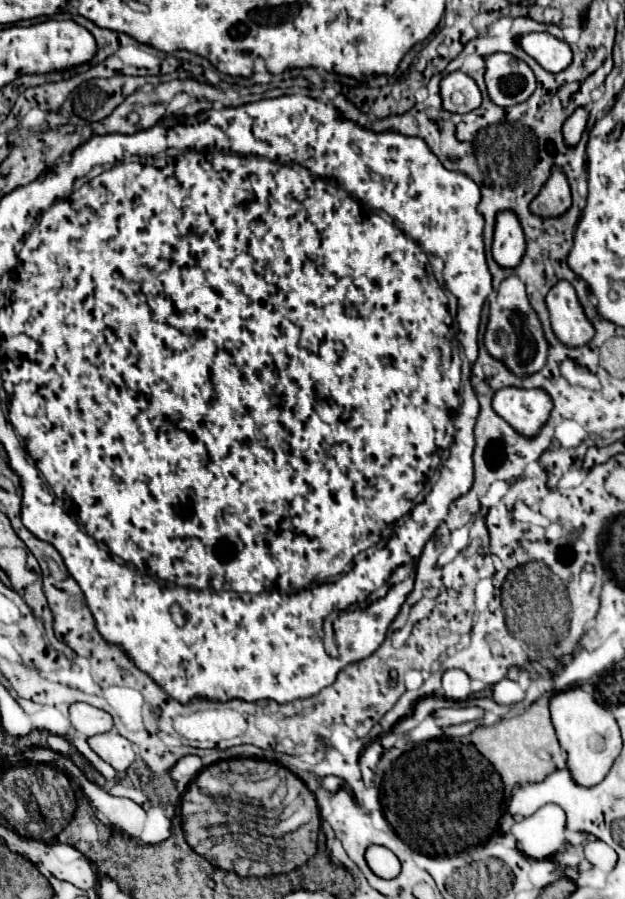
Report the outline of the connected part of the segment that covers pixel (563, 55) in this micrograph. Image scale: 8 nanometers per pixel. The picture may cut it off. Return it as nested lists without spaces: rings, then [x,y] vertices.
[[[528,33],[522,37],[522,49],[534,57],[546,71],[560,73],[572,63],[570,47],[550,33]]]

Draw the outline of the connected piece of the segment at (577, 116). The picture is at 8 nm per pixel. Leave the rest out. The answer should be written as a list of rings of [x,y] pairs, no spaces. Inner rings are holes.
[[[582,107],[576,109],[576,111],[564,121],[562,133],[564,133],[564,141],[566,141],[568,147],[574,147],[574,145],[580,141],[582,133],[584,133],[584,129],[586,129],[586,121],[588,121],[588,111],[582,109]]]

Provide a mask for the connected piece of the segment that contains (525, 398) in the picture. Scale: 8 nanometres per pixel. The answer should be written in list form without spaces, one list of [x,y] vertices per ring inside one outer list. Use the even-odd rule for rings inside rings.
[[[504,387],[494,395],[492,409],[506,419],[514,431],[532,439],[550,417],[552,399],[542,389]]]

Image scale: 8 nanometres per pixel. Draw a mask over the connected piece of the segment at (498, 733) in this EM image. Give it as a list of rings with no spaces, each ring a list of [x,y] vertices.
[[[540,697],[518,717],[502,719],[490,727],[478,727],[468,735],[470,743],[494,765],[506,791],[512,791],[514,785],[522,783],[538,783],[546,779],[550,773],[566,767],[566,753],[560,749],[554,727],[550,723],[550,711],[546,707],[546,697]]]

